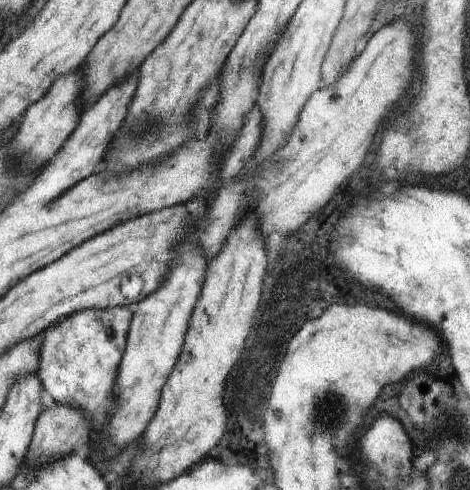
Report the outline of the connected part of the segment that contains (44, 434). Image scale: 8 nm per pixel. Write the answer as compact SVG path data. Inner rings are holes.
M54 402L50 407L44 407L37 419L32 446L29 447L29 456L26 456L26 467L37 469L52 459L60 459L62 455L83 452L91 440L90 436L91 420L80 407Z

